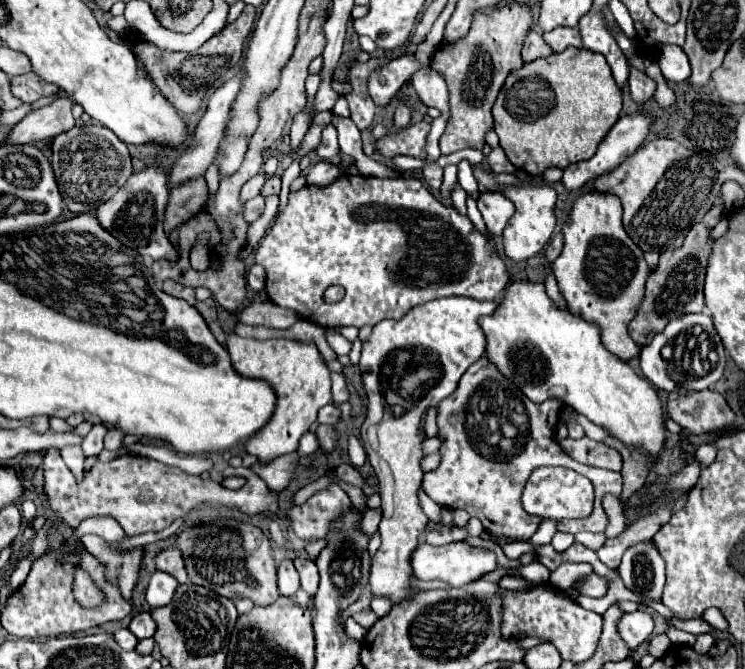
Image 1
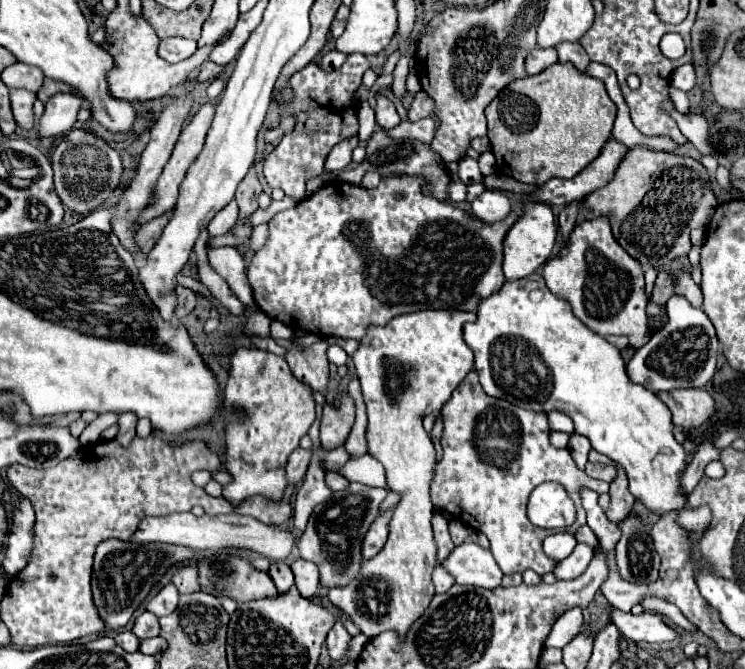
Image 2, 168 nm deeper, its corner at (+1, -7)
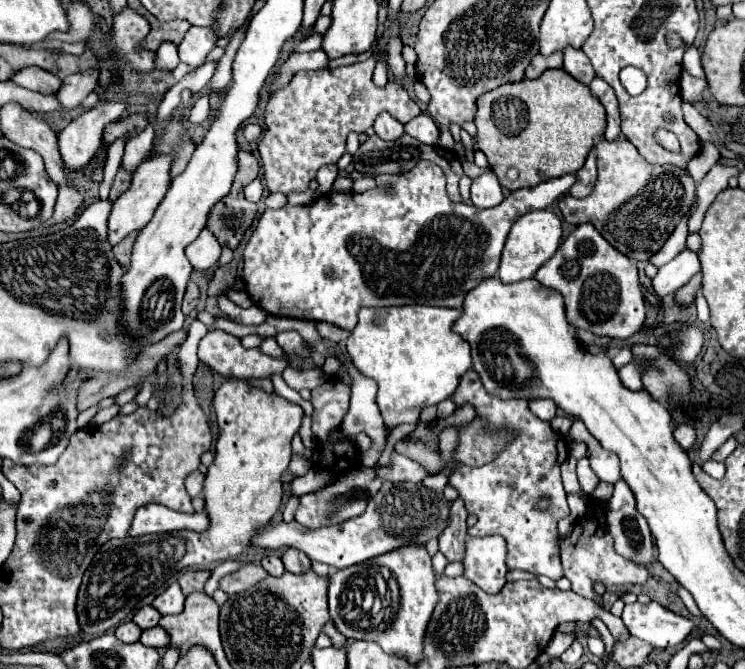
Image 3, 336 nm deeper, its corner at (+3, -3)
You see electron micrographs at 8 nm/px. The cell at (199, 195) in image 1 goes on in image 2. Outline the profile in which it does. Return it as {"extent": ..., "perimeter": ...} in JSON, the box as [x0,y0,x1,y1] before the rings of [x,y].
{"extent":[138,211,174,251],"perimeter":[[[168,211],[168,213],[164,213],[164,215],[160,215],[160,217],[154,217],[152,221],[148,221],[148,223],[144,223],[140,229],[138,229],[138,243],[140,243],[140,247],[144,249],[144,251],[150,251],[156,243],[158,243],[158,239],[160,239],[160,235],[162,235],[162,229],[166,227],[166,223],[172,219],[172,215],[174,215],[174,211]]]}

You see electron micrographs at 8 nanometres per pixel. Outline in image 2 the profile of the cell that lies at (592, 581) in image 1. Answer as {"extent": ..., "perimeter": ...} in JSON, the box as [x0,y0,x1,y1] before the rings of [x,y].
{"extent":[604,605,676,643],"perimeter":[[[604,605],[604,611],[618,627],[618,631],[628,637],[632,643],[666,643],[676,639],[676,631],[670,629],[660,615],[652,611],[644,611],[640,615],[622,613],[610,605]]]}

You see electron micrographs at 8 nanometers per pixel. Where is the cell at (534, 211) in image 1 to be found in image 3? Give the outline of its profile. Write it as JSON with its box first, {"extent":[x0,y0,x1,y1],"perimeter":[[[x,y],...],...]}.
{"extent":[498,211,562,283],"perimeter":[[[530,211],[522,215],[510,229],[510,235],[506,239],[502,261],[498,267],[498,277],[502,283],[516,283],[524,279],[532,279],[536,271],[556,253],[562,239],[562,227],[560,219],[552,211]]]}

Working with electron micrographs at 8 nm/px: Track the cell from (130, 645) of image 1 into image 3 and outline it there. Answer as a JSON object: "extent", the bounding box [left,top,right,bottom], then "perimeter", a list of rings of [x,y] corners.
{"extent":[116,621,142,643],"perimeter":[[[124,621],[116,627],[116,637],[124,643],[136,643],[140,639],[140,633],[142,633],[142,629],[136,627],[134,621]]]}

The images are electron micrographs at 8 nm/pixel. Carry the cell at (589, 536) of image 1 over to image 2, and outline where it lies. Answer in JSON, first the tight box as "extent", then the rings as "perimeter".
{"extent":[576,525,598,549],"perimeter":[[[584,525],[584,527],[580,527],[580,529],[576,531],[576,541],[578,541],[578,543],[586,543],[586,545],[590,545],[592,549],[598,547],[598,537],[594,535],[594,531],[592,531],[588,525]]]}

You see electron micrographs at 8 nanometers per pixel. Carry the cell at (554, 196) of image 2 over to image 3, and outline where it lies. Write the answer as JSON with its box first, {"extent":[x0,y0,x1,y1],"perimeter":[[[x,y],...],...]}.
{"extent":[242,161,574,331],"perimeter":[[[420,161],[408,173],[378,175],[372,191],[330,191],[310,205],[288,203],[282,209],[266,209],[244,249],[242,279],[250,299],[272,315],[328,321],[348,331],[354,329],[360,307],[414,303],[460,307],[472,287],[498,271],[500,253],[512,223],[528,211],[546,209],[566,195],[574,181],[574,175],[548,179],[536,187],[512,191],[492,209],[478,209],[466,203],[452,203],[446,195],[442,169],[432,161]]]}

